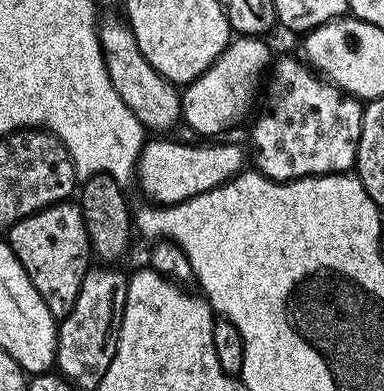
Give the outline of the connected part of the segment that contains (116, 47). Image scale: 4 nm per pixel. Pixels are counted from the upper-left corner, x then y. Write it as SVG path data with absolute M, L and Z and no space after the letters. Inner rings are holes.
M102 19L99 24L99 35L111 86L115 86L119 98L127 102L127 110L131 110L131 114L139 118L141 125L150 133L165 134L182 123L182 93L178 85L160 76L151 66L151 62L143 58L143 50L139 50L139 42L135 42L135 34L129 29L128 23L124 19Z

